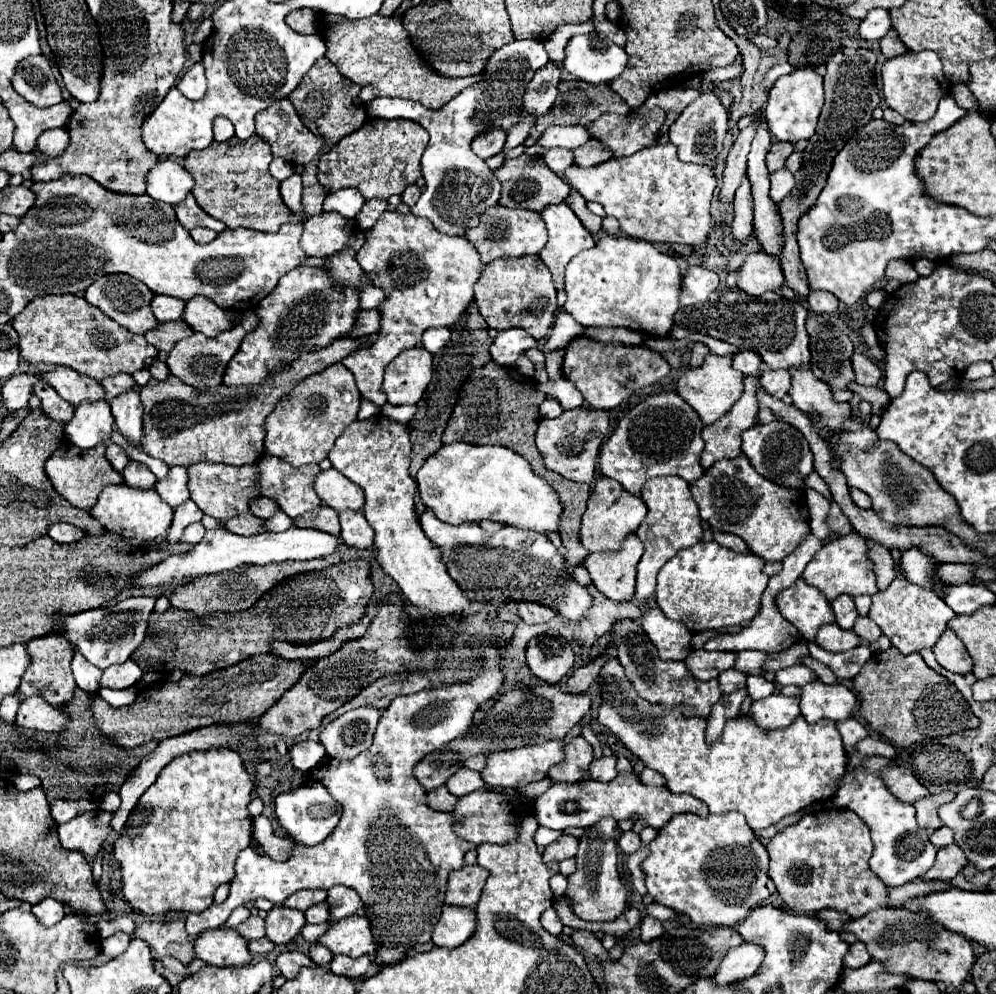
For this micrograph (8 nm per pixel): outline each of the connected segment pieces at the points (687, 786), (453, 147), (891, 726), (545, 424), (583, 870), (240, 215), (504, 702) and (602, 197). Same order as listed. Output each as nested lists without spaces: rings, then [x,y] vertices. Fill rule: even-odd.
[[[614,658],[608,660],[602,668],[602,706],[598,714],[598,722],[612,730],[624,746],[636,754],[646,768],[662,772],[666,778],[666,786],[672,792],[686,792],[694,798],[702,800],[712,814],[724,812],[742,812],[752,830],[762,830],[788,814],[796,814],[806,808],[806,804],[816,804],[832,798],[832,788],[838,788],[838,780],[846,772],[846,750],[842,746],[842,736],[836,730],[836,724],[830,720],[820,720],[816,724],[808,724],[802,716],[790,724],[790,728],[782,728],[782,732],[762,732],[754,722],[746,716],[738,716],[726,724],[724,736],[708,746],[704,738],[706,722],[702,718],[684,718],[682,706],[674,710],[666,710],[660,704],[650,704],[636,696],[630,680],[624,674],[622,664]]]
[[[514,40],[502,46],[500,52],[494,52],[486,64],[484,78],[474,84],[474,88],[460,92],[454,100],[450,100],[450,104],[446,104],[446,108],[430,110],[420,102],[404,98],[374,98],[366,104],[368,116],[408,118],[424,126],[430,134],[430,142],[422,154],[422,174],[426,188],[422,190],[416,206],[412,206],[414,216],[430,220],[440,232],[464,236],[468,228],[478,226],[486,208],[498,204],[500,182],[484,164],[484,160],[474,156],[470,142],[474,136],[478,136],[478,132],[484,132],[486,128],[510,130],[514,126],[514,112],[518,112],[518,104],[522,104],[522,92],[532,80],[534,72],[546,62],[548,54],[542,42]]]
[[[894,646],[870,656],[854,678],[854,688],[860,694],[860,716],[874,732],[900,748],[906,749],[924,738],[978,728],[980,724],[954,684],[928,668],[920,654],[904,656]]]
[[[574,408],[562,412],[554,420],[542,418],[536,430],[536,446],[546,462],[546,468],[562,474],[572,482],[594,484],[596,478],[596,460],[598,450],[606,436],[610,434],[610,418],[604,410],[590,410],[590,408]]]
[[[602,818],[598,824],[584,830],[580,838],[580,848],[576,854],[578,870],[568,876],[568,890],[566,890],[566,902],[572,906],[578,918],[588,922],[608,922],[614,920],[618,914],[626,908],[626,888],[620,882],[618,876],[618,852],[616,852],[616,830],[618,822],[614,818]]]
[[[236,136],[226,140],[226,142],[212,142],[204,150],[194,150],[184,158],[184,168],[194,176],[196,186],[194,186],[194,198],[198,206],[204,208],[212,218],[224,222],[228,228],[252,228],[252,230],[262,230],[262,232],[278,232],[282,224],[298,224],[302,222],[300,216],[294,216],[294,212],[288,210],[280,196],[280,182],[270,176],[268,166],[272,162],[272,150],[270,144],[264,142],[260,136],[252,136],[250,140],[238,140]]]
[[[540,684],[540,686],[526,686],[520,690],[510,690],[498,696],[492,706],[486,708],[484,718],[474,724],[464,736],[444,744],[440,750],[430,752],[420,764],[414,768],[416,780],[426,788],[434,790],[442,786],[458,768],[464,766],[464,760],[474,754],[486,752],[500,752],[512,750],[522,746],[544,744],[548,740],[562,740],[590,710],[590,696],[588,694],[570,694],[564,692],[558,684]]]
[[[654,144],[632,156],[610,158],[608,162],[598,164],[594,168],[574,166],[570,168],[570,172],[566,172],[566,178],[568,178],[568,184],[574,190],[578,190],[586,200],[602,204],[606,214],[614,216],[620,222],[620,230],[630,238],[638,238],[646,242],[702,246],[714,228],[710,204],[712,204],[712,192],[716,188],[716,178],[710,168],[702,168],[702,166],[686,164],[678,160],[676,148],[672,144],[666,144],[662,148]]]

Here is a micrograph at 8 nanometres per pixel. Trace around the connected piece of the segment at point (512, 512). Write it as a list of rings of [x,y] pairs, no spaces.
[[[454,442],[440,448],[418,470],[422,502],[452,526],[464,522],[496,520],[538,534],[560,532],[562,502],[558,492],[538,476],[532,466],[506,446],[472,446]]]

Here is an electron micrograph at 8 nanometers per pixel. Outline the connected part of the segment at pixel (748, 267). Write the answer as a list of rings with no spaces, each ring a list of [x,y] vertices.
[[[754,252],[746,256],[746,262],[740,268],[738,288],[750,296],[760,296],[768,290],[778,292],[784,286],[784,274],[780,260],[764,256],[764,252]]]

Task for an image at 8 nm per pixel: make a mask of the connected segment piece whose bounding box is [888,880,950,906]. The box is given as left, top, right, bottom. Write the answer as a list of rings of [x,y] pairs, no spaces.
[[[926,880],[908,882],[904,886],[898,886],[898,888],[890,890],[890,894],[888,894],[888,906],[904,906],[906,902],[910,902],[910,900],[914,900],[918,896],[924,896],[926,892],[944,890],[948,886],[950,884],[946,884],[946,882],[926,882]]]

